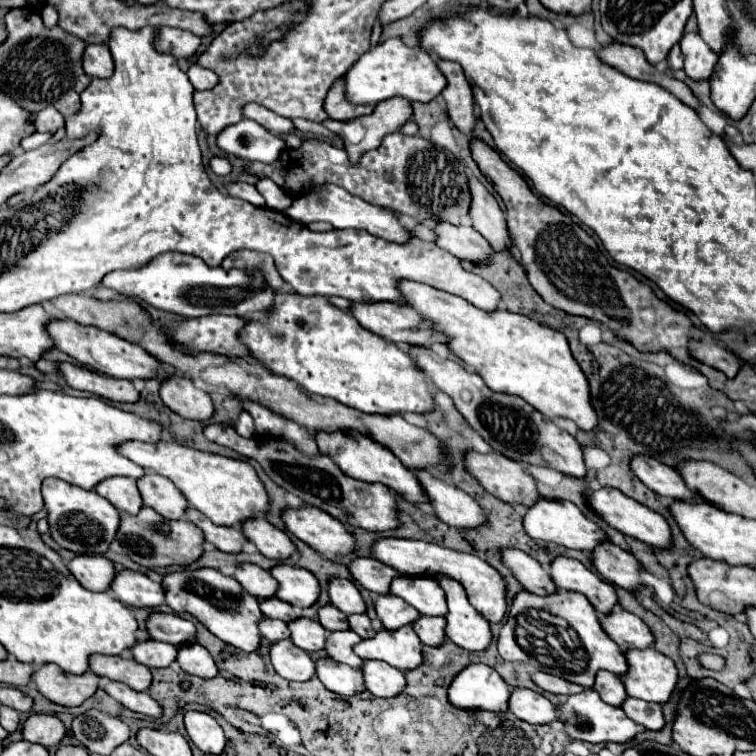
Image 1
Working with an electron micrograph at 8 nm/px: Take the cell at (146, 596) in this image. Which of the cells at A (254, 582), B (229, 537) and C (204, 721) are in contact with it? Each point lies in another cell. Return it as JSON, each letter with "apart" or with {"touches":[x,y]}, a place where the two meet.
{"A":"apart","B":"apart","C":"apart"}

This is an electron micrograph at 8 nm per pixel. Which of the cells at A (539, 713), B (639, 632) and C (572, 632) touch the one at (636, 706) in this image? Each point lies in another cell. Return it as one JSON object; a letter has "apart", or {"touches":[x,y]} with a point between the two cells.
{"A":"apart","B":"apart","C":"apart"}

